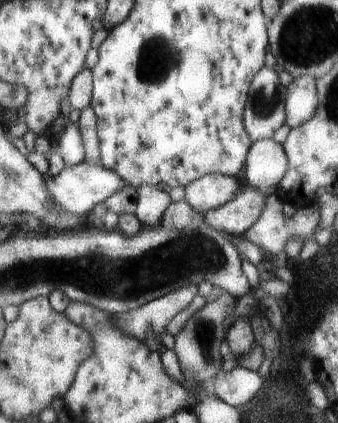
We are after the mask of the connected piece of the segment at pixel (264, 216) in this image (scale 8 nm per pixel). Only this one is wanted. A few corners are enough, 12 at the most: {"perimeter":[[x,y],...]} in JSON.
{"perimeter":[[266,196],[245,238],[279,254],[290,238],[312,238],[317,204],[283,215],[281,198]]}

